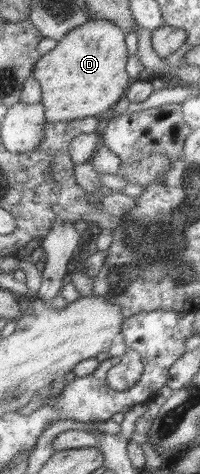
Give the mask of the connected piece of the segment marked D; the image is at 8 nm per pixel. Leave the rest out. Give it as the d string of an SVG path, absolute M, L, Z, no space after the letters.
M89 19L85 24L70 30L48 53L34 64L32 78L39 83L40 103L44 106L44 122L77 120L95 116L113 108L121 99L132 79L125 73L128 54L123 42L124 32L108 20Z

